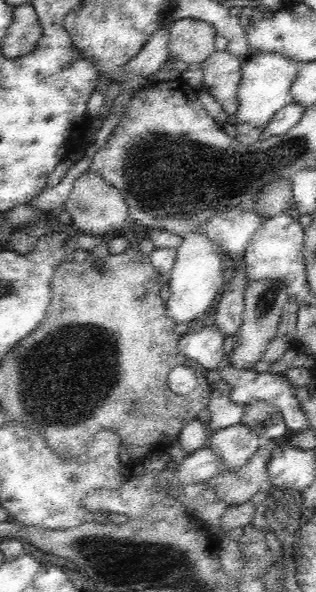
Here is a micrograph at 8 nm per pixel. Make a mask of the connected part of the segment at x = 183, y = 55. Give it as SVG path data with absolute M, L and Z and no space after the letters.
M181 18L170 28L168 61L202 62L214 50L214 25L194 18Z

